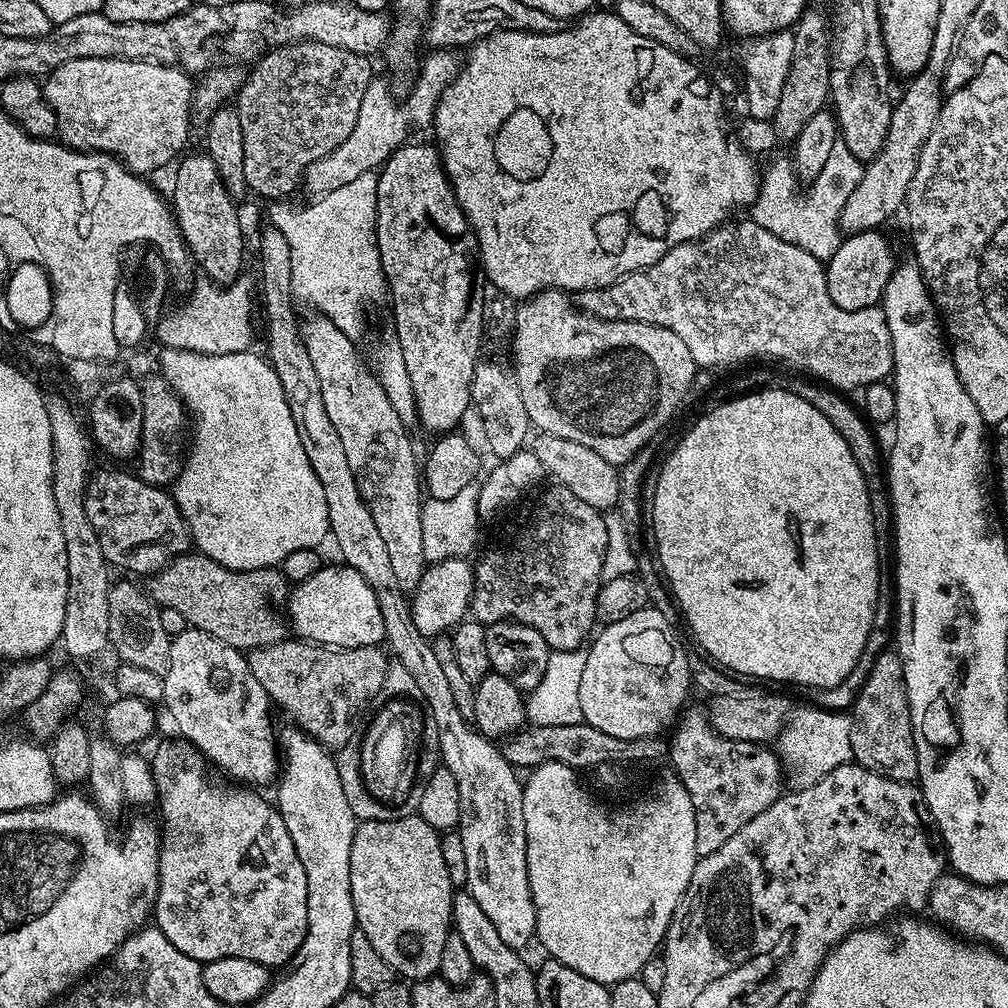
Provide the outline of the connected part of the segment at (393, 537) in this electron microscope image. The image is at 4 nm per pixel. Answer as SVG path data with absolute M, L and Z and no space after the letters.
M312 314L312 317L309 318L308 321L303 321L303 323L300 324L300 336L302 339L304 339L304 345L306 346L306 354L310 354L310 363L314 365L314 371L318 373L318 382L320 383L321 389L322 389L322 403L326 406L326 415L330 417L330 422L334 426L334 430L338 430L338 438L342 438L342 447L346 450L346 462L350 462L350 470L354 470L354 478L356 479L356 485L358 486L358 490L362 494L362 498L367 502L368 509L370 510L370 514L374 518L374 522L378 526L378 534L382 534L382 542L386 542L386 551L390 553L390 562L392 563L392 567L394 569L394 574L396 577L398 577L398 586L402 586L406 590L415 590L415 588L418 586L420 580L422 577L424 577L424 569L426 567L426 561L423 556L423 544L422 544L422 514L423 514L423 508L425 501L420 498L420 492L422 496L422 468L421 465L418 463L418 456L416 460L416 448L414 445L412 445L412 440L410 437L409 429L404 427L404 423L402 422L402 418L398 418L398 414L396 411L394 411L394 406L390 406L390 398L386 398L386 390L382 390L382 386L379 384L378 381L376 381L376 374L375 371L371 367L368 368L366 365L363 364L362 361L360 361L360 356L358 353L356 353L356 347L358 347L357 341L351 340L350 337L348 337L346 334L342 334L342 330L338 330L338 326L334 326L334 322L330 322L330 318L326 318L325 316L319 315L319 314Z

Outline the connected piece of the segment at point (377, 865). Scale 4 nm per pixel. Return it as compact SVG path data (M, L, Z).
M418 814L412 816L400 816L386 820L362 820L356 825L354 842L350 846L350 894L354 898L354 914L356 915L356 927L359 932L366 934L370 938L374 950L378 950L378 955L396 971L397 977L408 982L419 982L435 977L440 971L442 962L442 950L446 947L446 938L452 923L452 897L454 895L454 885L450 882L450 874L446 870L446 861L442 859L442 846L440 845L441 833L436 831L430 822L426 822Z

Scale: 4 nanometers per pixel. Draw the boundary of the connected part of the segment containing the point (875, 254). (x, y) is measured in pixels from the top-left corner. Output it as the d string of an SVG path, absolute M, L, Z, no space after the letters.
M875 230L845 235L838 250L826 261L826 286L834 306L842 306L842 310L866 310L883 301L886 284L892 277L894 259L892 248L882 233Z

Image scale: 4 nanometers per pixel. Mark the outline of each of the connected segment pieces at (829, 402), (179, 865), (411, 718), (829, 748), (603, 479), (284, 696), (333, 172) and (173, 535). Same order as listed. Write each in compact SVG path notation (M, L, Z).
M800 379L804 380L787 381L786 387L788 391L798 394L798 398L806 398L806 402L810 402L810 406L814 406L814 410L819 410L830 422L830 426L834 426L834 430L838 430L838 434L842 434L842 438L846 438L846 446L850 446L850 454L854 454L854 462L858 462L858 466L864 475L864 480L868 483L868 496L872 499L872 517L874 518L874 530L877 537L891 537L894 532L894 517L886 487L886 476L882 471L882 452L880 456L880 448L876 445L876 436L871 432L873 429L870 427L869 421L861 415L857 405L855 408L848 401L851 399L847 395L841 394L839 391L819 382L813 382L811 379Z
M175 738L176 740L168 740L165 744L160 744L156 748L156 753L151 753L150 763L152 765L152 777L156 783L156 798L158 801L158 809L160 808L160 816L164 819L164 828L162 824L162 839L160 841L160 865L158 866L158 874L160 875L160 888L156 892L156 903L154 905L154 924L155 927L162 930L162 934L166 934L166 938L170 938L170 942L174 942L174 946L178 946L178 950L182 950L182 954L190 954L190 958L201 962L216 960L219 956L237 956L238 958L246 958L250 962L256 962L262 966L266 966L269 970L276 970L279 964L287 965L291 961L292 956L298 950L298 946L302 946L304 935L308 929L308 907L306 906L306 870L302 870L302 858L298 858L298 850L294 846L294 838L290 838L290 830L286 830L286 822L282 822L280 817L280 809L268 804L260 796L255 796L255 791L249 790L247 787L240 786L237 792L228 792L228 788L220 780L215 780L208 773L210 769L209 761L205 760L199 752L196 751L194 745L183 738Z
M397 698L383 707L373 718L360 744L360 772L364 775L365 788L378 803L395 806L406 803L412 787L413 792L417 787L416 767L420 764L420 743L424 740L426 716L421 705L408 698Z
M795 707L780 731L776 739L776 752L784 765L787 785L793 791L809 788L831 770L853 761L853 746L850 745L851 715L836 712Z
M540 434L531 441L530 451L536 455L545 473L556 479L553 481L559 487L570 490L570 494L582 498L586 506L594 506L601 510L612 510L617 507L620 480L617 465L606 462L606 458L600 457L595 450L590 450L590 446L582 446L582 442L570 442L570 438Z
M299 638L251 649L247 658L269 701L275 707L277 704L295 727L329 750L353 743L352 735L368 708L368 700L379 697L390 663L389 653L380 646L326 648Z
M432 50L429 56L419 65L420 73L408 92L408 97L399 104L394 93L388 89L388 84L380 78L374 78L366 90L366 98L362 98L362 106L358 110L358 122L346 142L338 146L330 154L318 158L310 167L305 168L302 177L303 191L308 191L312 198L330 194L334 190L342 190L354 178L379 169L389 160L392 153L409 139L412 128L424 128L433 123L436 118L436 107L442 94L454 82L461 70L462 60L452 50Z
M93 471L86 490L86 514L94 522L102 554L113 569L125 568L125 573L155 574L174 558L185 555L193 547L188 527L171 491L147 484L139 475L128 472Z

